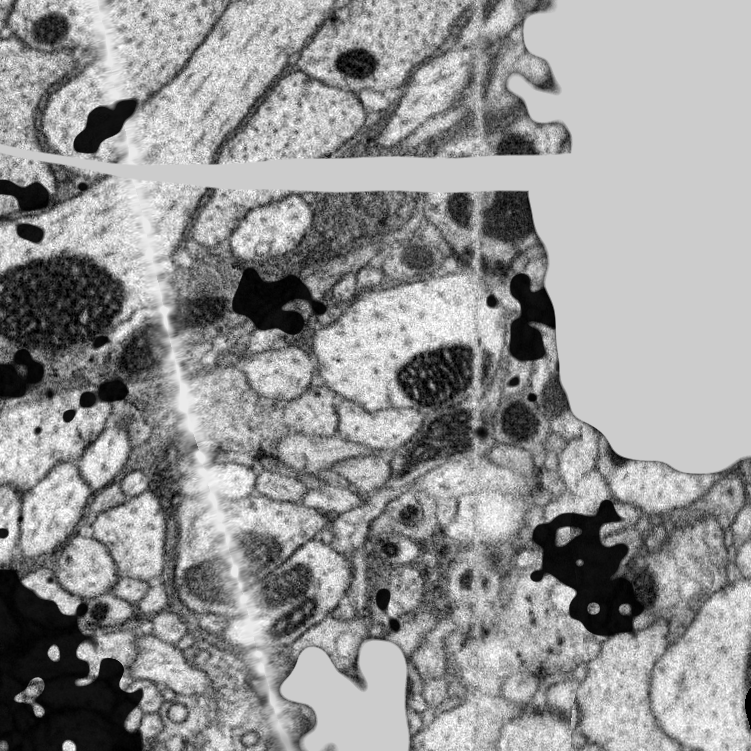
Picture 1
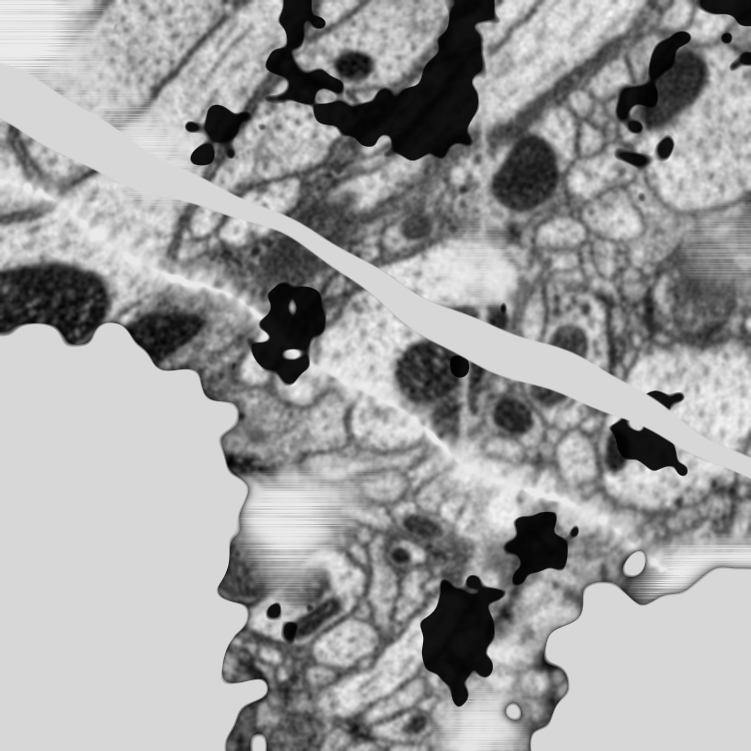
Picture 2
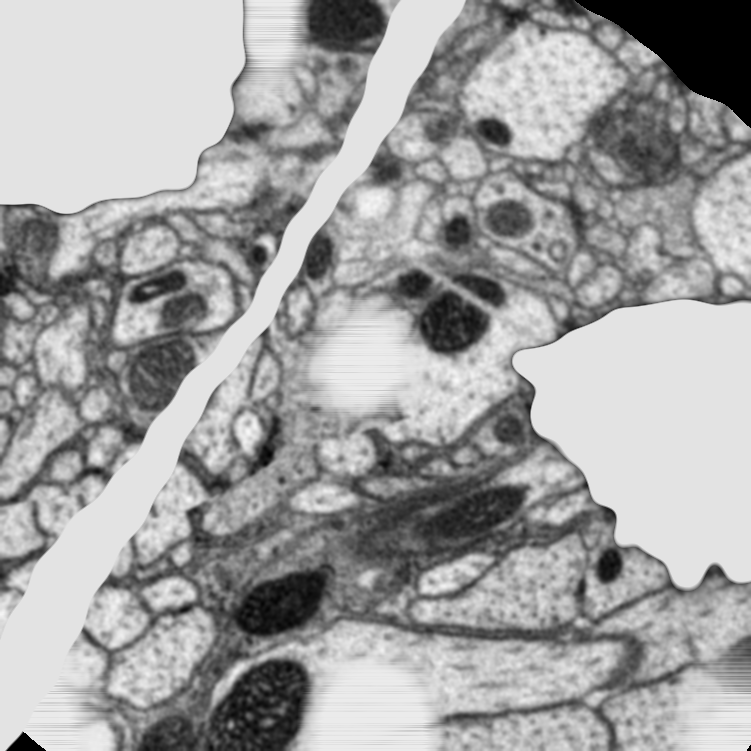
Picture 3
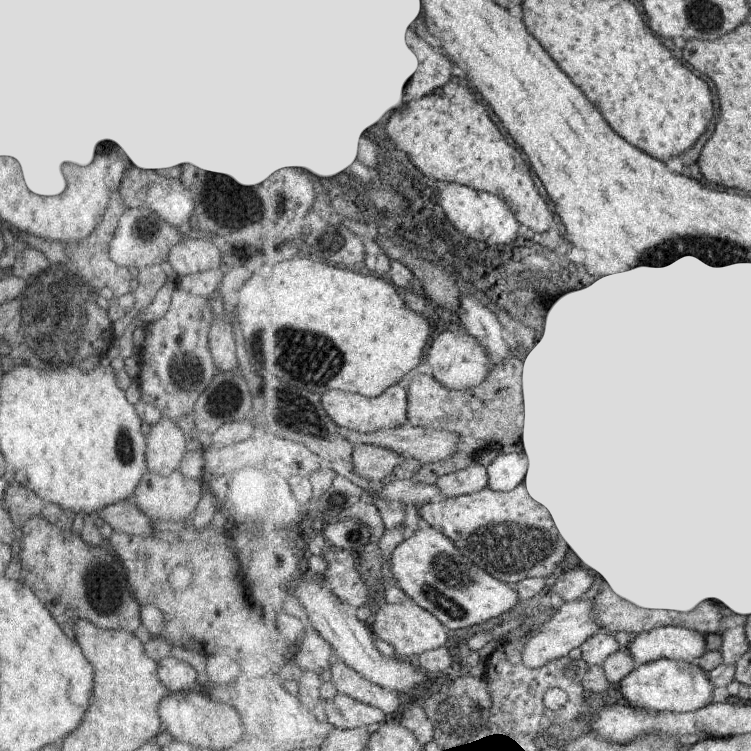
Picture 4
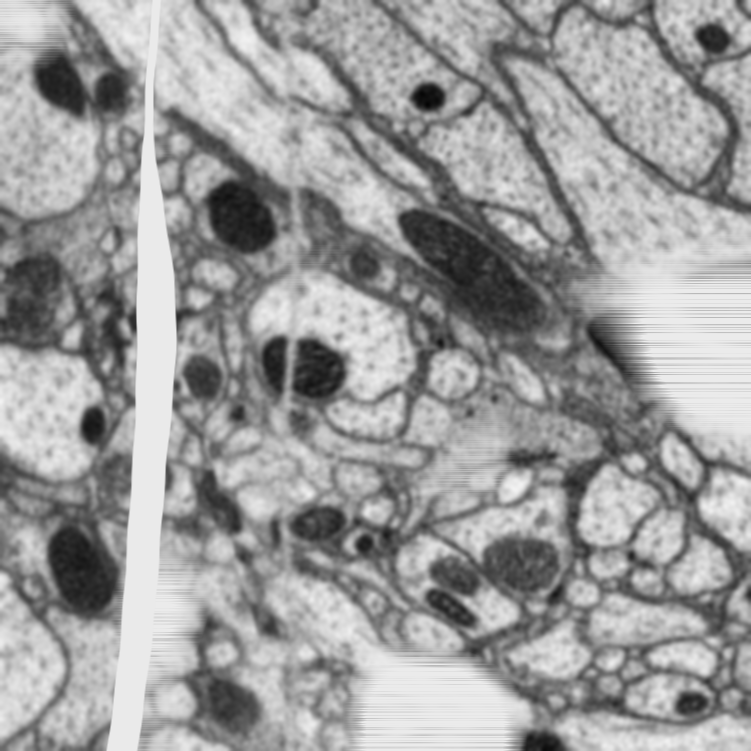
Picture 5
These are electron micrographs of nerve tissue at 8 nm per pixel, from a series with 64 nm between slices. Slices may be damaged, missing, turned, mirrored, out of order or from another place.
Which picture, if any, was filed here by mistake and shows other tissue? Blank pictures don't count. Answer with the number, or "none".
none

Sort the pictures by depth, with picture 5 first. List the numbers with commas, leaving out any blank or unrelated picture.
5, 3, 2, 4, 1

